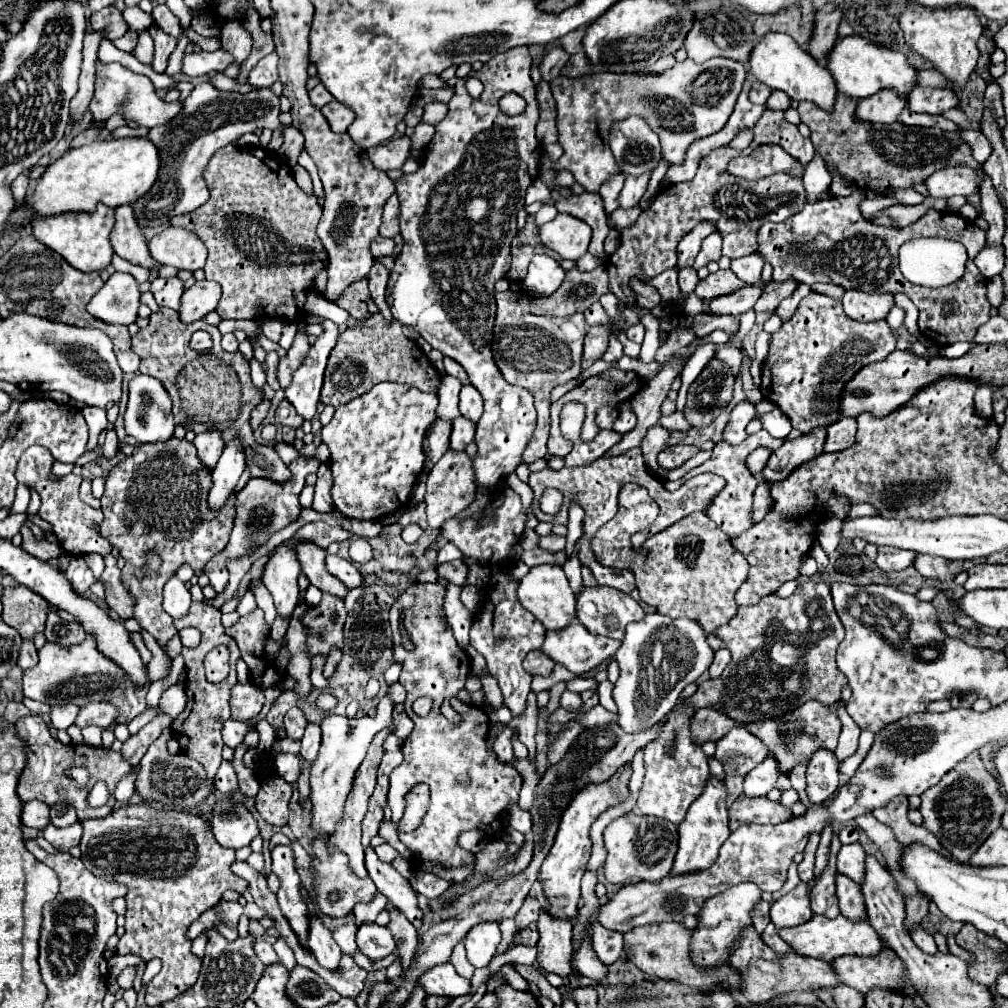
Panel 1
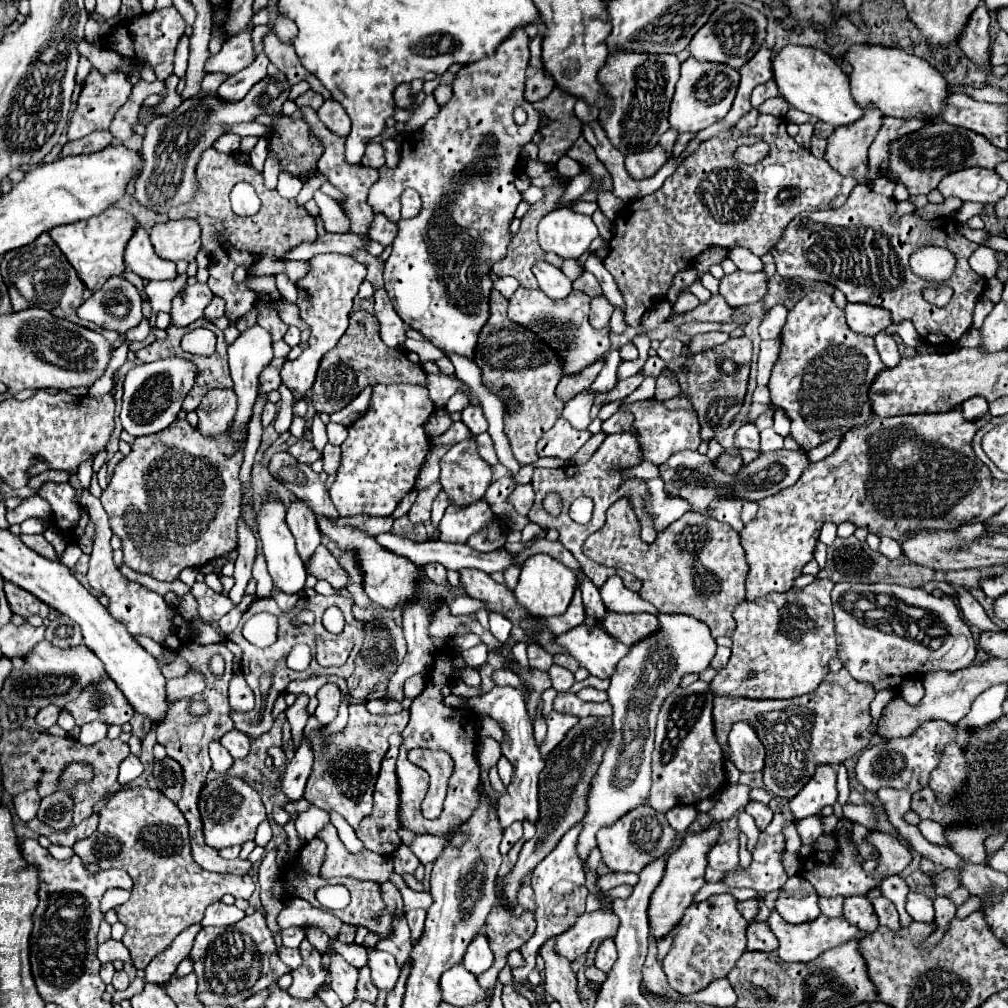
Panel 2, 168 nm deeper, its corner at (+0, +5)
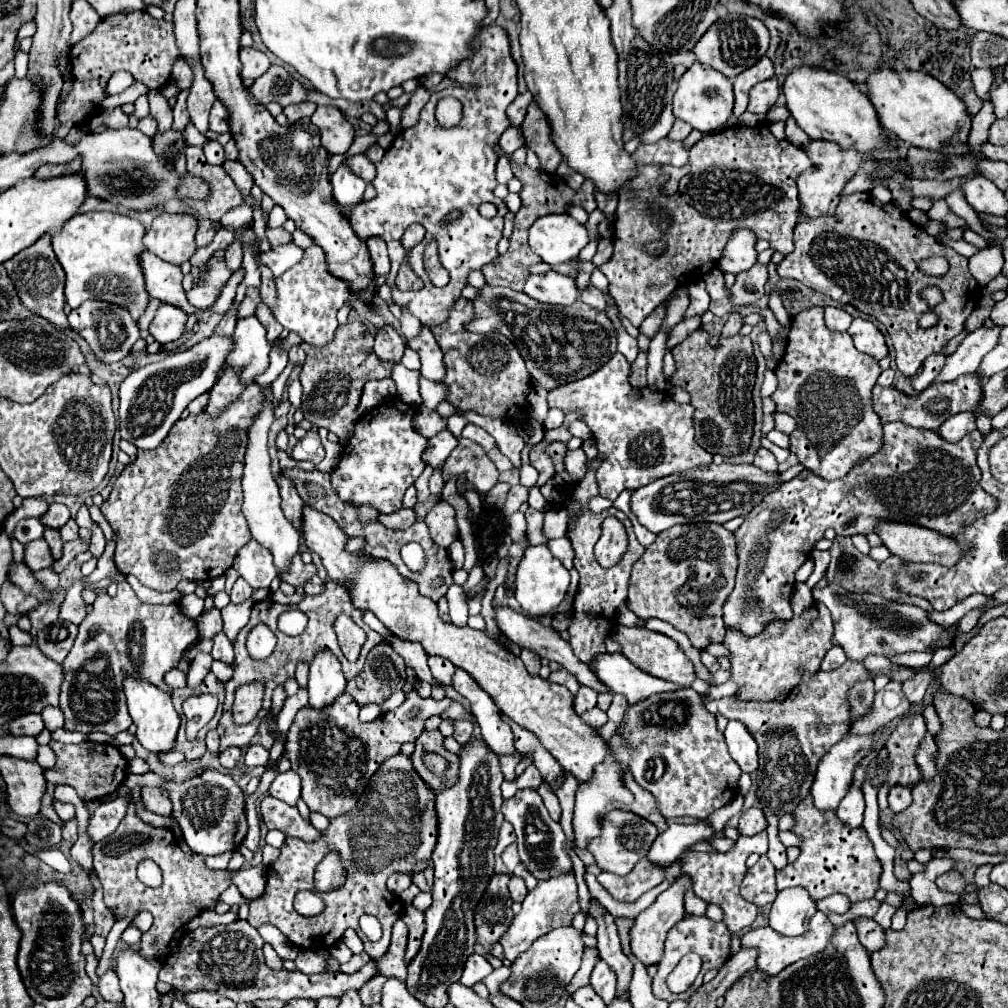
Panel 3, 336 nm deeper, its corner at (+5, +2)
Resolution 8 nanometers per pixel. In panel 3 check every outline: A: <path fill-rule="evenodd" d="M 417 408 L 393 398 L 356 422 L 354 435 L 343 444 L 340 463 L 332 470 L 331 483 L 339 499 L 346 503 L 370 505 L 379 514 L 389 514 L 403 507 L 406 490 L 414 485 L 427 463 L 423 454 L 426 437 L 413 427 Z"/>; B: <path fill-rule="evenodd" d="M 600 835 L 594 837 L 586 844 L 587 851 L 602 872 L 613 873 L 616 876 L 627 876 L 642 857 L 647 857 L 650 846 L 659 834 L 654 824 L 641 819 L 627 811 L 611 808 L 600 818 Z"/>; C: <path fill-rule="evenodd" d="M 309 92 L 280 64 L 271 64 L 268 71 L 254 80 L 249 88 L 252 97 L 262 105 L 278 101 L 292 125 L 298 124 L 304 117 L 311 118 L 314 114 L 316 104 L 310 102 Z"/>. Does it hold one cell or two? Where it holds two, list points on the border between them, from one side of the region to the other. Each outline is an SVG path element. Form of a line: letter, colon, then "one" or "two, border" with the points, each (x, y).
A: one
B: one
C: two, border (309, 100), (295, 103), (282, 107)

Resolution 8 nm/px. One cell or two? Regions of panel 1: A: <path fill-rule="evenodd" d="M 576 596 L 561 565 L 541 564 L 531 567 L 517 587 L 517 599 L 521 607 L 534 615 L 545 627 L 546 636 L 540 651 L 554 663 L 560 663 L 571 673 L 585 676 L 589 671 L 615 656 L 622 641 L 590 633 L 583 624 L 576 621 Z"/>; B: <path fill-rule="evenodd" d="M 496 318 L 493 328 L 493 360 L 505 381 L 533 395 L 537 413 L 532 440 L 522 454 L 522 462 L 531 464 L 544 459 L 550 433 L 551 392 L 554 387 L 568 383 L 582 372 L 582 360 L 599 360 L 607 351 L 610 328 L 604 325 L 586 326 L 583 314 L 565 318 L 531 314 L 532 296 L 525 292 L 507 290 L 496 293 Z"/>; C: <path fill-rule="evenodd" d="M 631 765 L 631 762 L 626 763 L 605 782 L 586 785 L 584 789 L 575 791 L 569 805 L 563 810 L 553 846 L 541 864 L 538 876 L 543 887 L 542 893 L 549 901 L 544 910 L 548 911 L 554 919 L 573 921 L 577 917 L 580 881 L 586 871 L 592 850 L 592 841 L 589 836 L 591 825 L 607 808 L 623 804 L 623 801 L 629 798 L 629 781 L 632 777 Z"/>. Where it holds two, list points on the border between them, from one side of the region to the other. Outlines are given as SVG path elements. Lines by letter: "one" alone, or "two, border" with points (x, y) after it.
A: two, border (575, 621), (558, 630), (546, 632)
B: two, border (587, 327), (581, 353), (583, 358)
C: one

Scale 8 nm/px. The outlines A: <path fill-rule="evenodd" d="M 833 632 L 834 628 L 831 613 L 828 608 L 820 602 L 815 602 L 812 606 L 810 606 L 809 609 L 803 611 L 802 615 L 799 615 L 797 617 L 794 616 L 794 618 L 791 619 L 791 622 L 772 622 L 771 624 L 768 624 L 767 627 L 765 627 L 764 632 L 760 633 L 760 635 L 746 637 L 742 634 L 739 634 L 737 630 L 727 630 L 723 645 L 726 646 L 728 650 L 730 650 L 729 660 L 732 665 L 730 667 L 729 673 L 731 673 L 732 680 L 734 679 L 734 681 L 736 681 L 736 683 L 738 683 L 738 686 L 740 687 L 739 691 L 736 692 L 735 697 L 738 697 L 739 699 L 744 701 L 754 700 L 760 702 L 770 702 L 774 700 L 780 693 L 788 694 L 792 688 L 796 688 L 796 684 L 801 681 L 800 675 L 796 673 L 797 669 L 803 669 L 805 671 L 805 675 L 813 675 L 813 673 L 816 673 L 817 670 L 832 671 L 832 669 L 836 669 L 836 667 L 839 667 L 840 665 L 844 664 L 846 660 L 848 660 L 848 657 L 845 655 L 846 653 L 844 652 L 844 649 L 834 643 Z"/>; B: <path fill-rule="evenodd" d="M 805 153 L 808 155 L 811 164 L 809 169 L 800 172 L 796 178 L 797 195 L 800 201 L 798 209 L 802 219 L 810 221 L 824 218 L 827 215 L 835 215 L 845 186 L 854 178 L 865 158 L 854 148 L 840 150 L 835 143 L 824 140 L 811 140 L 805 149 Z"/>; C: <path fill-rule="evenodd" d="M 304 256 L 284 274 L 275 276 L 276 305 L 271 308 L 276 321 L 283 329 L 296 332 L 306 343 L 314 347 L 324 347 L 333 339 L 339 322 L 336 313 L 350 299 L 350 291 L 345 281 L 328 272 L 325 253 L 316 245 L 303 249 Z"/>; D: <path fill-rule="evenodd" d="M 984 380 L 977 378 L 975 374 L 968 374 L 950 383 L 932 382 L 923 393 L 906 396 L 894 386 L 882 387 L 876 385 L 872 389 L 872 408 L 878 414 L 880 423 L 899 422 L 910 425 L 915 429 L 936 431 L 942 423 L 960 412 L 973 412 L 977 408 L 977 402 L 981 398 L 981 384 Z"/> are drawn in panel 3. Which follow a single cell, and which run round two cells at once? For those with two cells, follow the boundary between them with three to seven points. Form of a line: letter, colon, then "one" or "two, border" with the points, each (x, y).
A: two, border (834, 643), (823, 655), (818, 667), (819, 669)
B: one
C: one
D: one

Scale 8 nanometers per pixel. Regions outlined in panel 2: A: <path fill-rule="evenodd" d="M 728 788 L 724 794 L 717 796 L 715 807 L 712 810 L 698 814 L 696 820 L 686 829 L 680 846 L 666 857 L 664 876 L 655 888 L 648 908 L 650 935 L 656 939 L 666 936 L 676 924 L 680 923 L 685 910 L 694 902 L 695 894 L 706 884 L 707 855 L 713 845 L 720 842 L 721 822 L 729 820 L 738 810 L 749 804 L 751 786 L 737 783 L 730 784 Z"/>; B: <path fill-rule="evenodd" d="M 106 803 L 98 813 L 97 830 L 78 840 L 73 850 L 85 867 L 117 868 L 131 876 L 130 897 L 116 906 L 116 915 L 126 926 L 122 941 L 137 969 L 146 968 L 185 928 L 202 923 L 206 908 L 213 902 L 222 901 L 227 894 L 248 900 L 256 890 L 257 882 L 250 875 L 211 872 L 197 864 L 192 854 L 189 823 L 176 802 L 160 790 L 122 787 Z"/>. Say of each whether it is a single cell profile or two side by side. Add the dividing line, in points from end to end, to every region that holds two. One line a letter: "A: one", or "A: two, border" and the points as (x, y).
A: two, border (720, 823), (714, 820), (696, 830), (685, 832)
B: one

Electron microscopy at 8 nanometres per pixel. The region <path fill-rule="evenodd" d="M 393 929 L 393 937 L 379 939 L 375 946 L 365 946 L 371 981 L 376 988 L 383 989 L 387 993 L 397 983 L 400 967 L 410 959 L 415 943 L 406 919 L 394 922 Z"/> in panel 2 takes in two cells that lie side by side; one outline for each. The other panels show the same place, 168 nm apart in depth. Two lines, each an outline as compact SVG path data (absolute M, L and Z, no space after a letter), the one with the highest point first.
M406 919L394 922L393 929L393 937L379 939L375 946L382 951L389 952L395 957L399 967L403 967L403 964L407 963L407 959L410 959L415 941L412 939Z
M365 946L367 955L367 967L370 968L371 981L378 989L387 993L397 983L401 969L395 957L387 951L382 951L376 946Z

